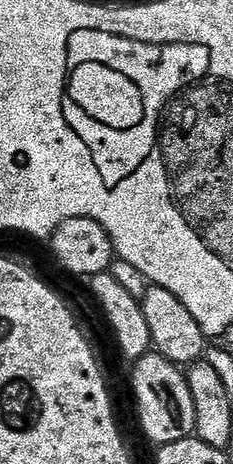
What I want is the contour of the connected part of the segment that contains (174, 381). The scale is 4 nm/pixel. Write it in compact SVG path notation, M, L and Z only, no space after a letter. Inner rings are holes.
M149 353L135 360L132 371L132 395L140 414L140 427L155 445L173 443L189 438L196 429L196 414L190 385L185 372L159 353Z

